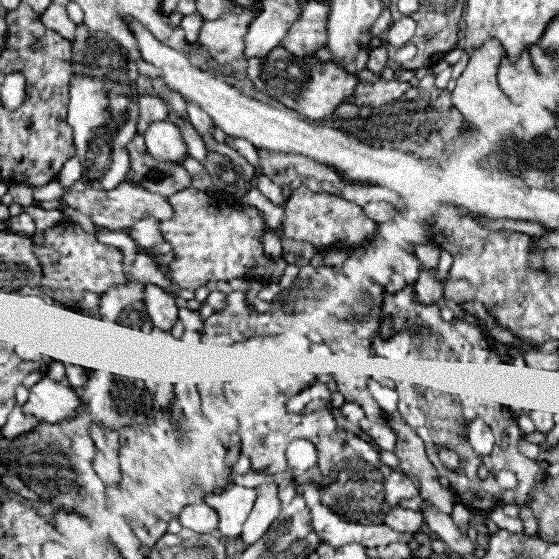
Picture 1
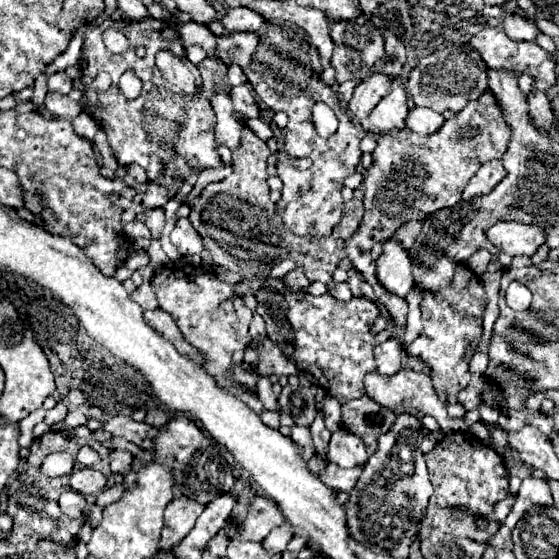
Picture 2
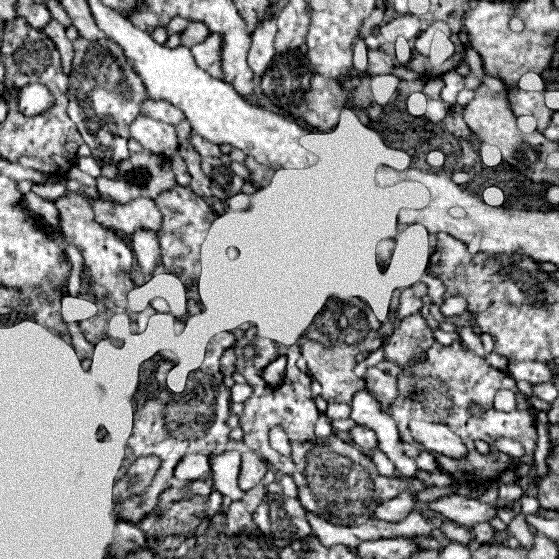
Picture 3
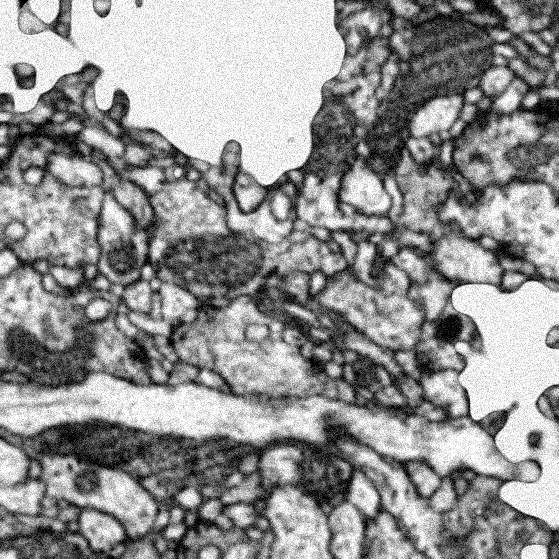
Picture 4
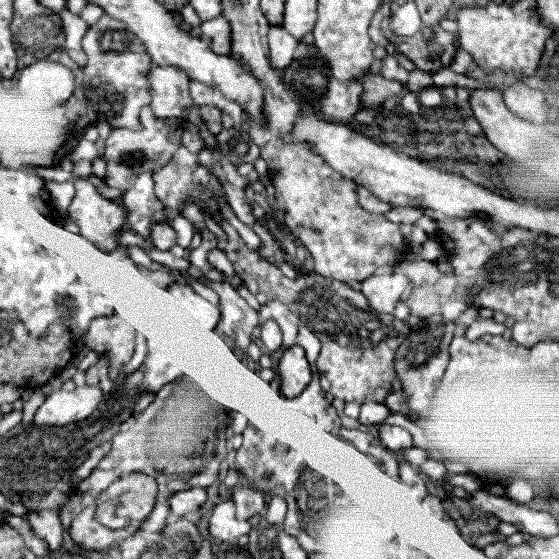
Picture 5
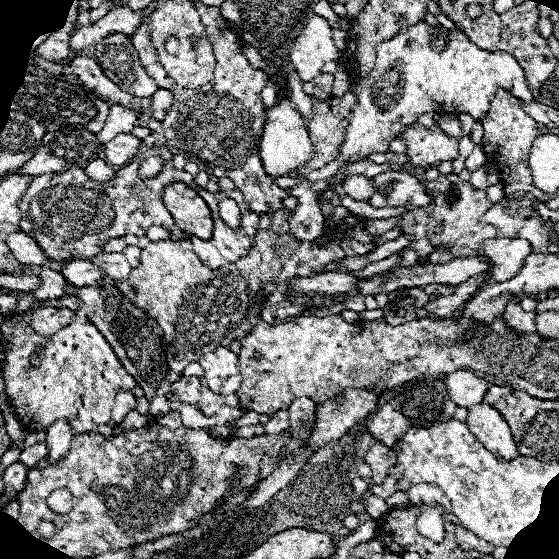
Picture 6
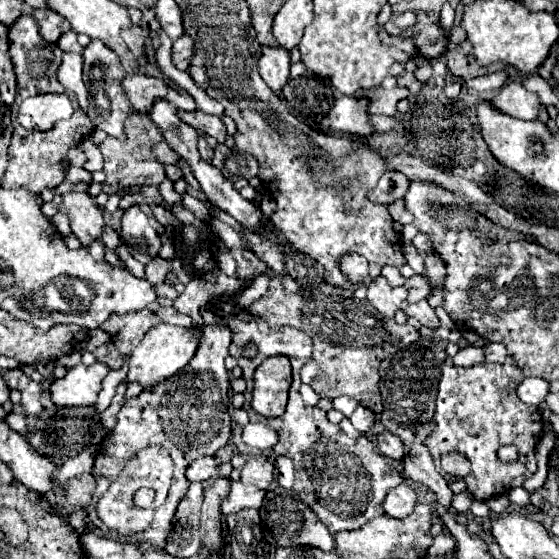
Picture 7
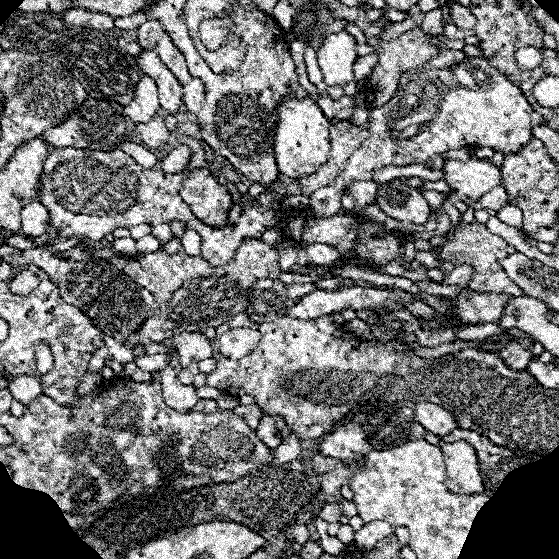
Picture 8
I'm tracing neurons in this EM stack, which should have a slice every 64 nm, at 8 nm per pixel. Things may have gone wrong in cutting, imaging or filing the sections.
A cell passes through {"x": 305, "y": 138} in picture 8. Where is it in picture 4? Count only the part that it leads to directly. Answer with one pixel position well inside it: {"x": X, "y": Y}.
{"x": 361, "y": 187}

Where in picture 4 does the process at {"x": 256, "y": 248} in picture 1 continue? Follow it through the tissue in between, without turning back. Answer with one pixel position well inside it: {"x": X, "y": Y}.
{"x": 385, "y": 314}

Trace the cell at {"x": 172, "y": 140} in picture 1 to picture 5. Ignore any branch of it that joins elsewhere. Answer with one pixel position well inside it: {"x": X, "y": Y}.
{"x": 171, "y": 85}

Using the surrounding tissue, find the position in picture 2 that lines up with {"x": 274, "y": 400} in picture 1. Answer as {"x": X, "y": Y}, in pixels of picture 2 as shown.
{"x": 320, "y": 176}

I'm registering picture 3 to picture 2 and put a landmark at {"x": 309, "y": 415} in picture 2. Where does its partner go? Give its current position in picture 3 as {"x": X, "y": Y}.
{"x": 205, "y": 170}

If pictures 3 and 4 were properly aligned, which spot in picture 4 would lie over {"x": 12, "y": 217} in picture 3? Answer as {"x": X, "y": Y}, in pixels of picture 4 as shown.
{"x": 545, "y": 248}

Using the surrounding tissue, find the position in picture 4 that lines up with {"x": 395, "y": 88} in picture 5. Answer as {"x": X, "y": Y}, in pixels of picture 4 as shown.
{"x": 225, "y": 496}

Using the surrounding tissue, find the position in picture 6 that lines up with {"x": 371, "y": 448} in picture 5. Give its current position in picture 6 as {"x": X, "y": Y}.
{"x": 82, "y": 244}

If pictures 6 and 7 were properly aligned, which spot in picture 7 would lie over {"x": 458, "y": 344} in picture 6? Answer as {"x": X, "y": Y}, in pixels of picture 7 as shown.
{"x": 240, "y": 90}

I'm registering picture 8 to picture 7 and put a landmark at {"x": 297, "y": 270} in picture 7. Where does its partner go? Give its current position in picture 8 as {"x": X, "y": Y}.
{"x": 275, "y": 299}

